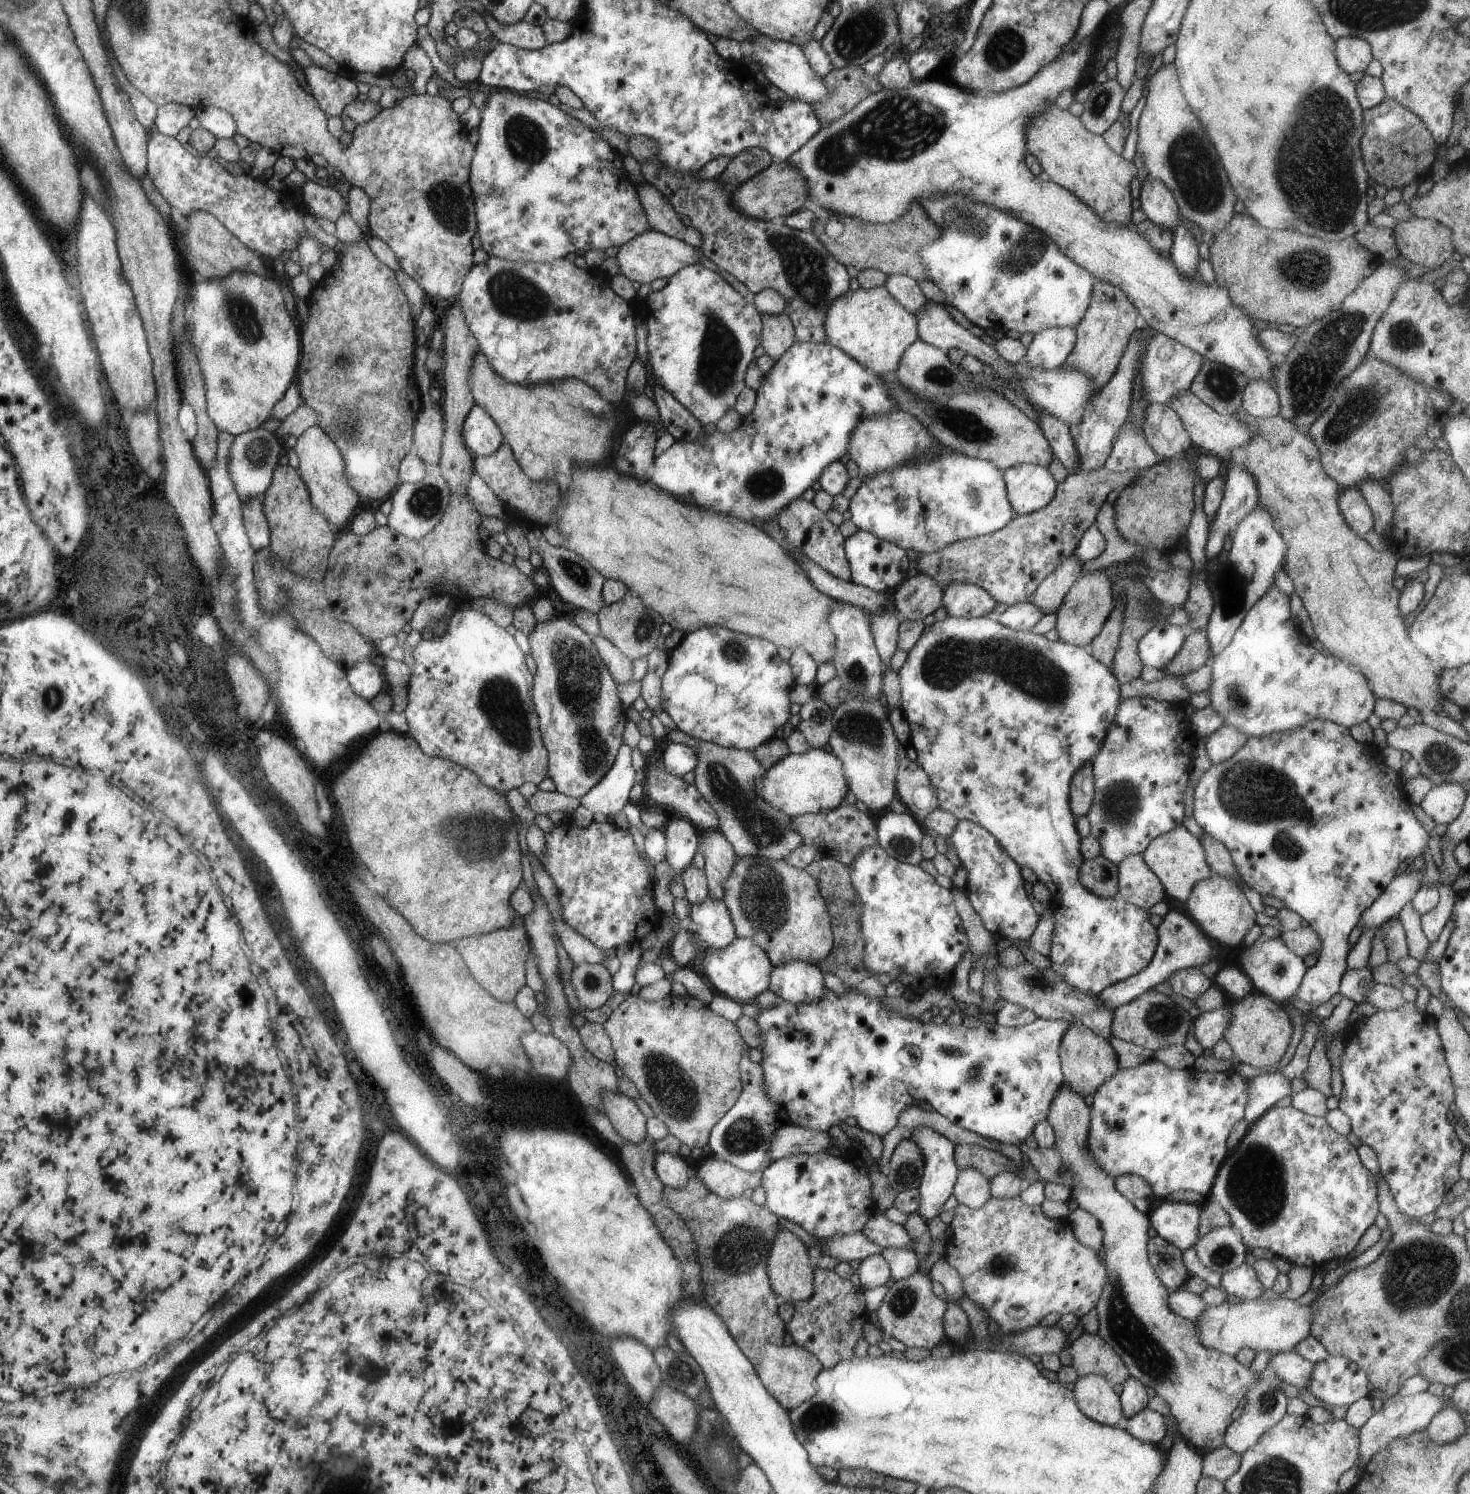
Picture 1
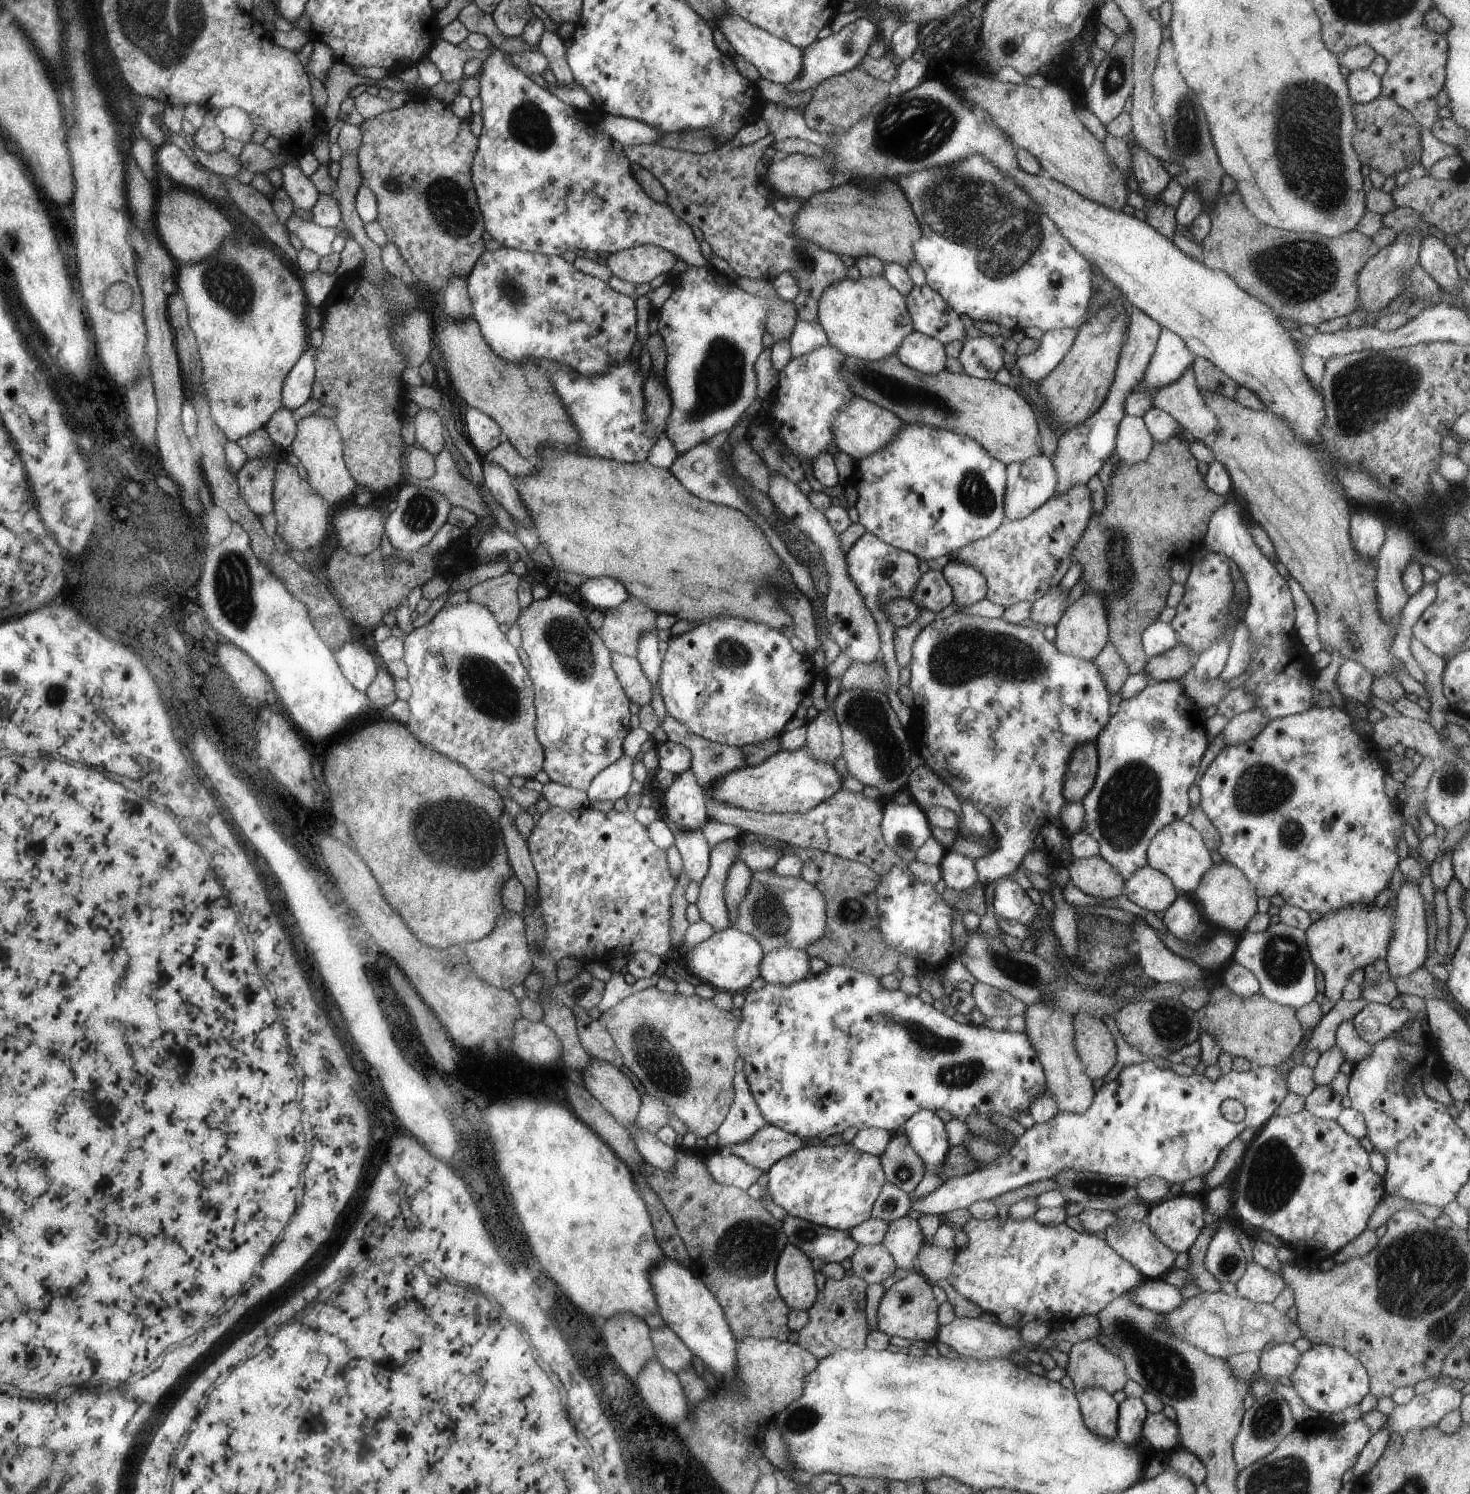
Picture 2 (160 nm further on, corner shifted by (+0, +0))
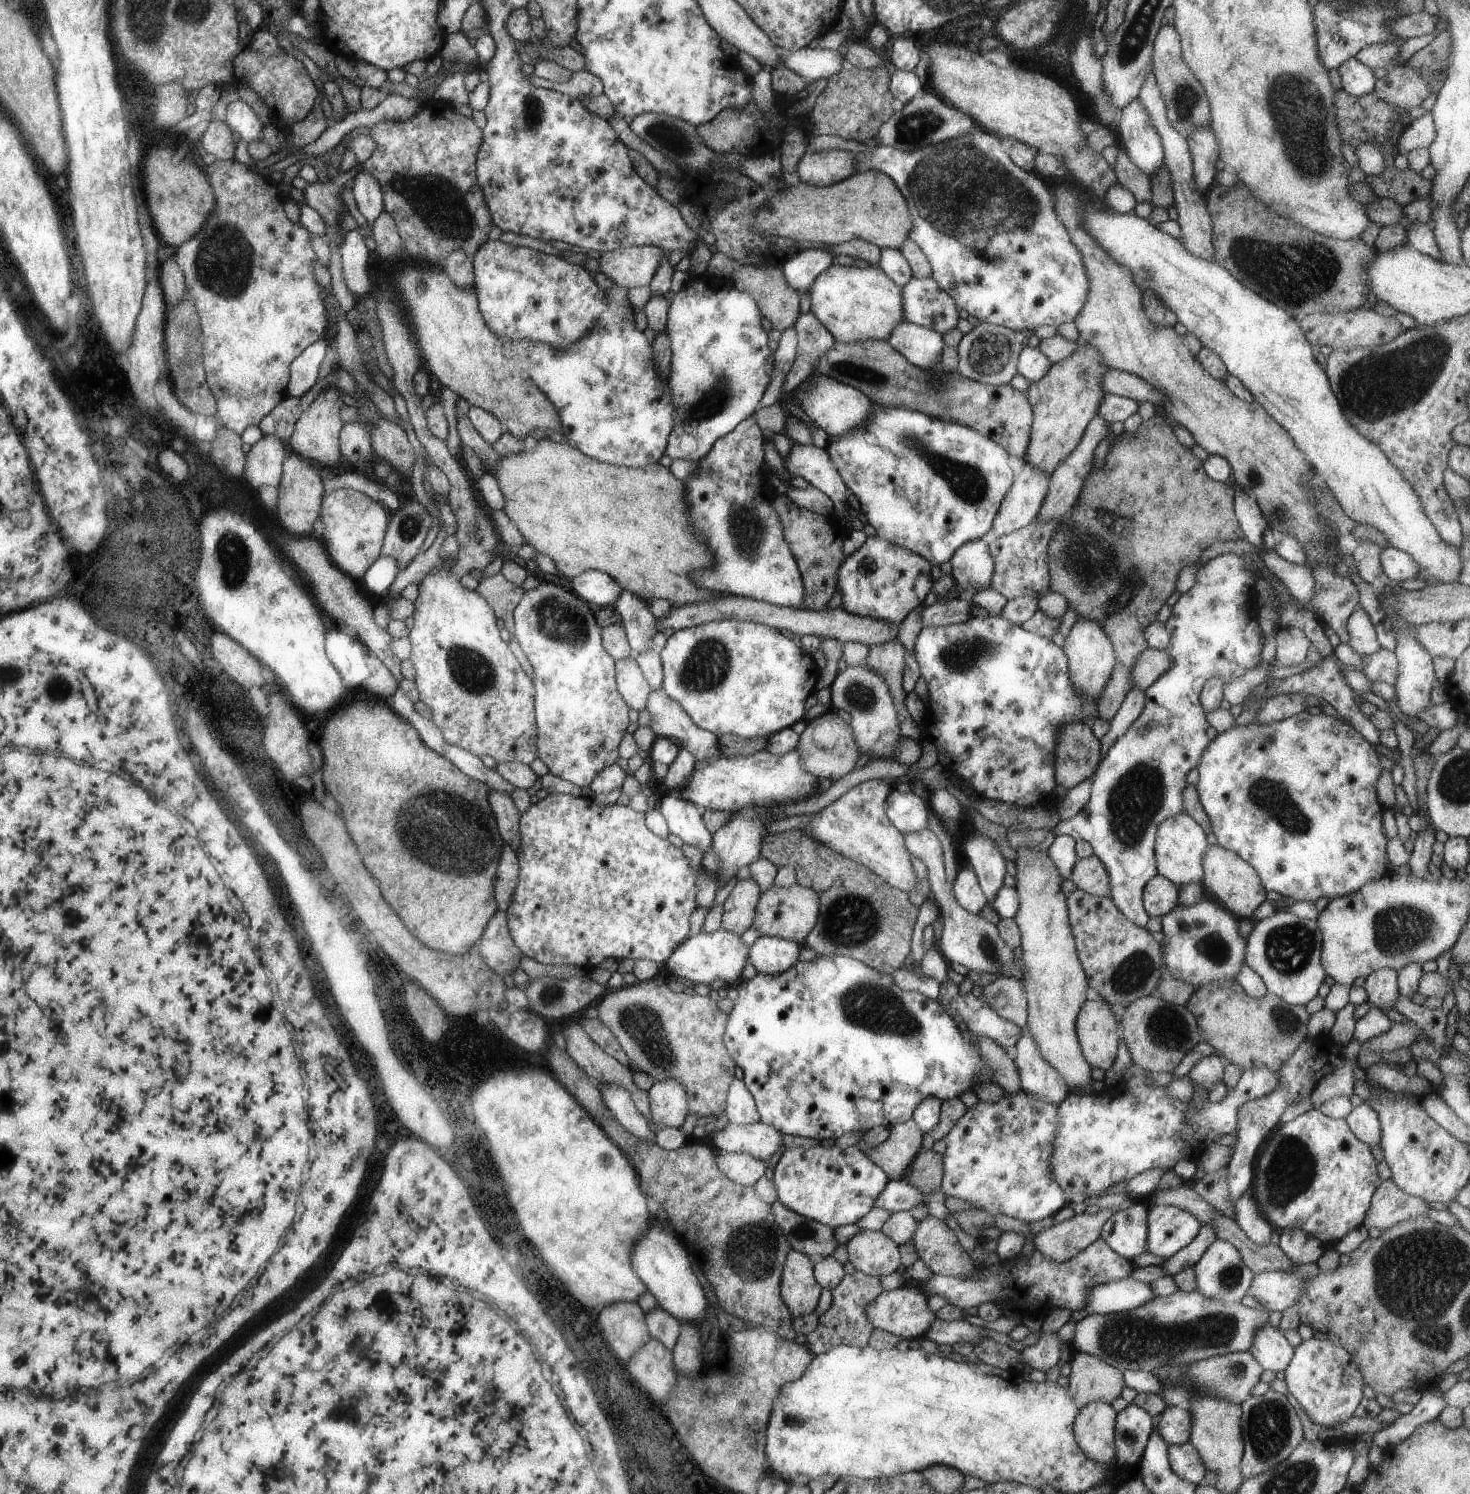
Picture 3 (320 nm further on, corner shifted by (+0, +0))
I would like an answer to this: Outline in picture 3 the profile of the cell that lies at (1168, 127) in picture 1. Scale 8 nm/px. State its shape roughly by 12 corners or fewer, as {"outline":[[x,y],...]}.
{"outline":[[1174,25],[1153,44],[1153,73],[1171,125],[1189,137],[1210,106]]}

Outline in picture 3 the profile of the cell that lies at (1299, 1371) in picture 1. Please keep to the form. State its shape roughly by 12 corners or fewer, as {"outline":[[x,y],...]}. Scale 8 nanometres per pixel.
{"outline":[[1268,1323],[1248,1351],[1264,1370],[1290,1364],[1295,1348]]}

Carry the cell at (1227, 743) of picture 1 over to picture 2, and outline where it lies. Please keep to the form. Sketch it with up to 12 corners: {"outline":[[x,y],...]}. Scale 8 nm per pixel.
{"outline":[[1258,707],[1233,716],[1226,745],[1256,738],[1271,721]]}

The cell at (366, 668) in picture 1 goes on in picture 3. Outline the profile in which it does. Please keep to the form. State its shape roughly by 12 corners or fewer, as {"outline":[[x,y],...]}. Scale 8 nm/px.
{"outline":[[328,629],[326,647],[346,686],[370,674],[367,647],[358,638]]}

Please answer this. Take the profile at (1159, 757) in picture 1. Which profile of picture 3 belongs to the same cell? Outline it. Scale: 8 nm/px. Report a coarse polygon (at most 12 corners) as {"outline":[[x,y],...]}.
{"outline":[[1259,553],[1198,566],[1164,624],[1171,667],[1056,836],[1092,845],[1150,920],[1158,825],[1218,731],[1206,681],[1262,662]]}

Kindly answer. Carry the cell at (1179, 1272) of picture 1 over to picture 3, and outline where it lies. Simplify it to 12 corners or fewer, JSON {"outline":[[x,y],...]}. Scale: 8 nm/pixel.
{"outline":[[1142,1201],[1116,1211],[1101,1228],[1111,1249],[1131,1262],[1146,1252]]}

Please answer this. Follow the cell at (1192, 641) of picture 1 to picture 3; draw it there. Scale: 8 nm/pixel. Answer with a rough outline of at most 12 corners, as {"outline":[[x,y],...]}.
{"outline":[[1148,647],[1130,669],[1145,691],[1171,667],[1166,650]]}

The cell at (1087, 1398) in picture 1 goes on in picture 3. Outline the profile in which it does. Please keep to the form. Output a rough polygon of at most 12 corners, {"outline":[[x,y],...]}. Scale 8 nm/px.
{"outline":[[1094,1401],[1073,1422],[1077,1445],[1115,1465],[1112,1405]]}

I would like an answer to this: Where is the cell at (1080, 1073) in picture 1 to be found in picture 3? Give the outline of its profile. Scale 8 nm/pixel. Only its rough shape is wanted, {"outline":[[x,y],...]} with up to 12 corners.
{"outline":[[1088,996],[1076,1022],[1086,1062],[1109,1070],[1120,1046],[1111,1004]]}

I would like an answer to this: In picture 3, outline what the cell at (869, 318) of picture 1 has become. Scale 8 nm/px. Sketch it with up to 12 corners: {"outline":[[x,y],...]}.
{"outline":[[830,265],[811,312],[838,342],[887,341],[902,287],[878,266]]}

